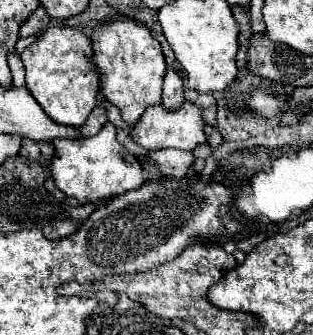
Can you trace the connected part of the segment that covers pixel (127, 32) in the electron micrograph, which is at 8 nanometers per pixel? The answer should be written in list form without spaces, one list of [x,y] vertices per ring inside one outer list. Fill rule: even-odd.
[[[113,18],[109,24],[95,26],[93,34],[93,60],[101,74],[101,92],[115,104],[127,124],[137,124],[149,106],[161,102],[161,86],[167,72],[161,44],[151,32],[131,18]]]

